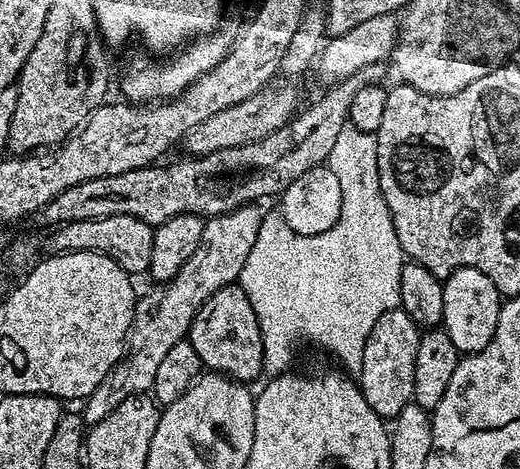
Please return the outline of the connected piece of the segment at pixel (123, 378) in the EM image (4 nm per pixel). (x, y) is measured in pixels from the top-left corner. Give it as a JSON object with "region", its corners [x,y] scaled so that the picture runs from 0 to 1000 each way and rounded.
{"region":[[[477,437],[431,458],[404,461],[390,478],[387,522],[379,522],[371,548],[363,548],[363,557],[356,557],[356,565],[348,565],[348,574],[327,599],[292,610],[294,616],[285,629],[269,627],[265,631],[244,746],[227,778],[215,783],[202,804],[202,812],[194,812],[194,821],[187,821],[187,829],[179,829],[179,838],[169,842],[158,861],[162,868],[156,870],[156,883],[162,904],[173,906],[194,898],[194,889],[210,889],[210,881],[217,881],[217,872],[225,872],[225,864],[233,864],[233,855],[258,842],[279,842],[290,834],[294,812],[302,812],[302,787],[310,780],[313,763],[325,755],[325,744],[333,744],[333,736],[354,729],[362,721],[367,687],[379,659],[387,659],[387,650],[394,650],[394,642],[402,642],[402,633],[410,633],[410,625],[417,625],[417,616],[458,597],[471,554],[479,550],[479,537],[487,533],[487,514],[494,514],[494,488],[502,488],[508,452],[496,450],[494,443],[496,439]]]}

